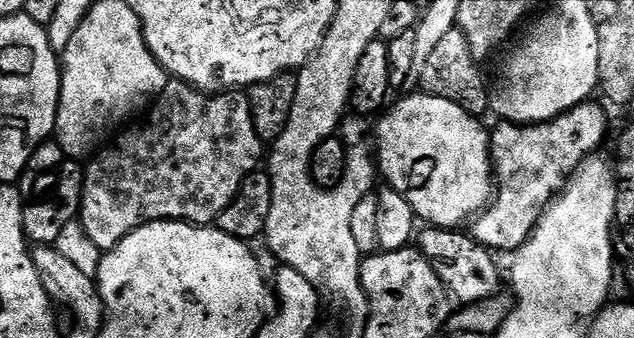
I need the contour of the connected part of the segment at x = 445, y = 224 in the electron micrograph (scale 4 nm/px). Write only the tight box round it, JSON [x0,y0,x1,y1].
[374,94,494,229]

